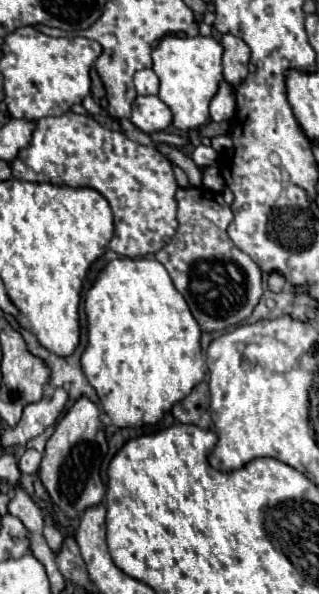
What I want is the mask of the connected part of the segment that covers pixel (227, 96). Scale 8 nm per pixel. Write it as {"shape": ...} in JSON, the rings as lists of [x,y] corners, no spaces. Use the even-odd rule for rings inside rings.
{"shape":[[[227,80],[219,82],[219,90],[211,100],[211,120],[223,122],[235,114],[235,92]]]}

